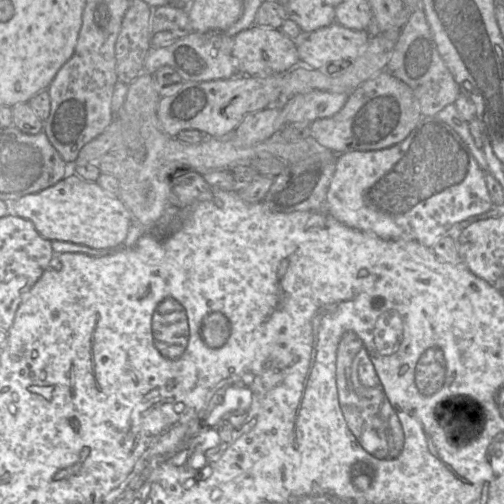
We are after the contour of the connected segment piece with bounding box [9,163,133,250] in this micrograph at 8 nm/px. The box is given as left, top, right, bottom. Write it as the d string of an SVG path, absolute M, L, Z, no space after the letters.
M67 163L67 175L55 185L25 195L9 205L10 214L29 220L49 241L73 242L98 250L114 250L123 245L133 220L118 195L109 194L96 182L77 176L74 163Z

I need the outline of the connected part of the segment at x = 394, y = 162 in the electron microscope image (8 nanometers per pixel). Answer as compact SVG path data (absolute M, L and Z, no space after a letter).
M422 116L407 138L394 146L339 154L325 210L342 224L380 239L412 240L432 249L456 223L485 213L494 206L485 174L470 147L451 126L436 116Z

